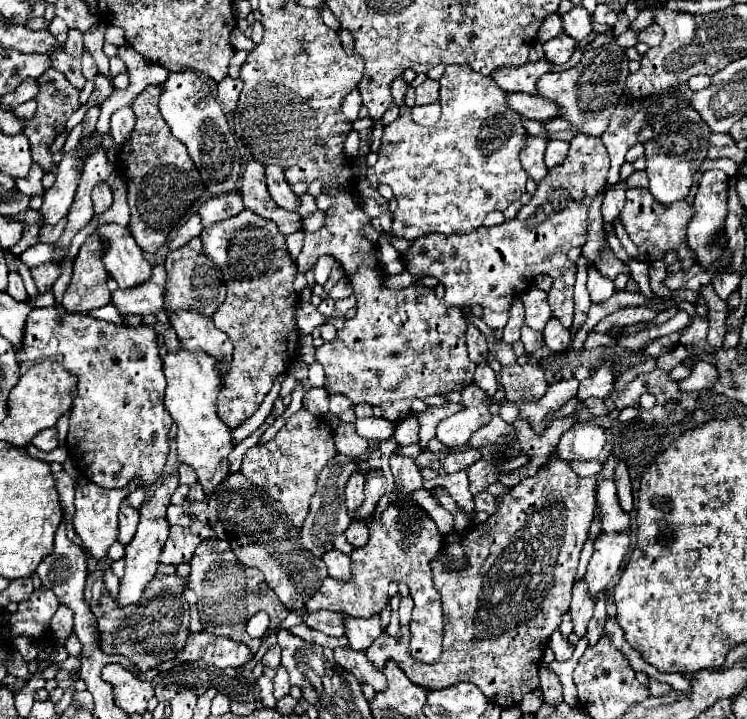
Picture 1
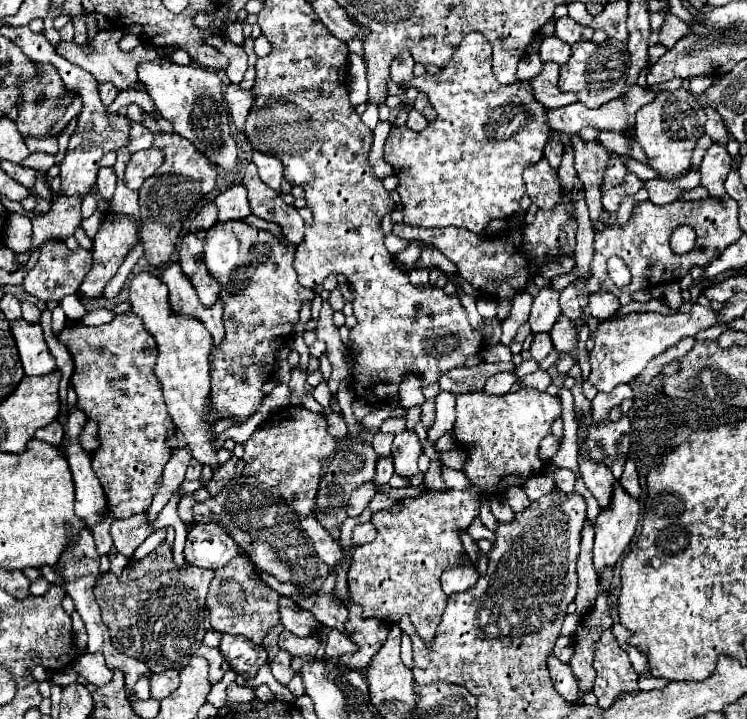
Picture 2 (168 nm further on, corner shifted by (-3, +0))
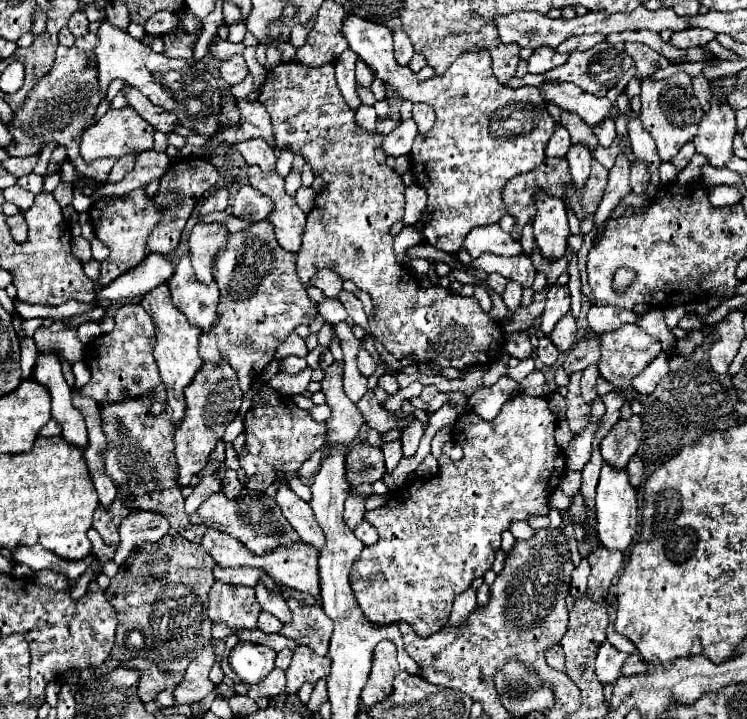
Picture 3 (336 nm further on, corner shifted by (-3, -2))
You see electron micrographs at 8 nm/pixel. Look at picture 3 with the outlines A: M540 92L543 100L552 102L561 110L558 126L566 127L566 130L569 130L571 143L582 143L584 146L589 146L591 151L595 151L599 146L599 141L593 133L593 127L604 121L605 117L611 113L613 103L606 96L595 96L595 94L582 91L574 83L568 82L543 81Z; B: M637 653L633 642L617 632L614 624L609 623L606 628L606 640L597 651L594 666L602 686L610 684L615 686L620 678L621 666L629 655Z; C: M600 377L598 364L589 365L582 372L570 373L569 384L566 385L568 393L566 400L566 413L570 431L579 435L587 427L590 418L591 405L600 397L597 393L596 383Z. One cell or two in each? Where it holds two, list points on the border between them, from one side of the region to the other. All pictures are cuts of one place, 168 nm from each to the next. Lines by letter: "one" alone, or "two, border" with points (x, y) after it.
A: two, border (561, 110), (571, 110), (578, 114), (592, 128)
B: two, border (605, 640), (608, 640), (618, 650), (628, 655)
C: two, border (582, 372), (579, 379), (580, 395), (589, 408)

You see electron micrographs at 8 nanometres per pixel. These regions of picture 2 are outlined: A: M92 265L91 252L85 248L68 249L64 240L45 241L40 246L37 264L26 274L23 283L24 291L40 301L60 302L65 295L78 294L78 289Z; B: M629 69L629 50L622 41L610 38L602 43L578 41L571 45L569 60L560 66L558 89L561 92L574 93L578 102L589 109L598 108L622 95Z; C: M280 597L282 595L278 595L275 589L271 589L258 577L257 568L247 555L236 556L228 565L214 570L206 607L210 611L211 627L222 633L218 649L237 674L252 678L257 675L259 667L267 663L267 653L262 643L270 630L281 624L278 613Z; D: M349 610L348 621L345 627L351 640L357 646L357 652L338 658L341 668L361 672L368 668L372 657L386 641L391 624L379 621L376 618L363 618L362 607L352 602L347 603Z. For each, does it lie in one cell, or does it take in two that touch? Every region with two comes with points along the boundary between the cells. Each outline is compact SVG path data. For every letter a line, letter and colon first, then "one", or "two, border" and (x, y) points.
A: one
B: one
C: two, border (222, 634), (244, 636), (261, 646)
D: one

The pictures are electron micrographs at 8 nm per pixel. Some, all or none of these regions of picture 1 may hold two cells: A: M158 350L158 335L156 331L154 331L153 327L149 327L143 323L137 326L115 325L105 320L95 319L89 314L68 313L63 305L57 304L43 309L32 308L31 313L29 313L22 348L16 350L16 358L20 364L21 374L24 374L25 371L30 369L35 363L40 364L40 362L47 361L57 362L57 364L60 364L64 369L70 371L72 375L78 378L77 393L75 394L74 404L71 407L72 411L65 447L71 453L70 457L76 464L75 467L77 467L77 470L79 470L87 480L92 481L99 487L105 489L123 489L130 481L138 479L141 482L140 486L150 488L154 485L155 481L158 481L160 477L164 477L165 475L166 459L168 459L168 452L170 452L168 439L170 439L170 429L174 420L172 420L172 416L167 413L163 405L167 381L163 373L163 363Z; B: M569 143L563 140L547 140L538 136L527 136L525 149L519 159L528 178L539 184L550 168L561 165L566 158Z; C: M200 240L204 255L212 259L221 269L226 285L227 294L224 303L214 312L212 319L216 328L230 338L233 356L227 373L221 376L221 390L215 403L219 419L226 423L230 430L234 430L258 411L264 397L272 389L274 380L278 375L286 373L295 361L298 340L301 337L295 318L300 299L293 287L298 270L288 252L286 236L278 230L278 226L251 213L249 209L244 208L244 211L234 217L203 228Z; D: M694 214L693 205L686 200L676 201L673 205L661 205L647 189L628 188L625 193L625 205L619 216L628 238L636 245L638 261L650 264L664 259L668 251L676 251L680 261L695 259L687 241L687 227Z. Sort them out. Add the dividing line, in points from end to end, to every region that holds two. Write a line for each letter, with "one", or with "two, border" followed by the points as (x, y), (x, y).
A: one
B: two, border (548, 140), (543, 154), (544, 164), (548, 169)
C: one
D: one

